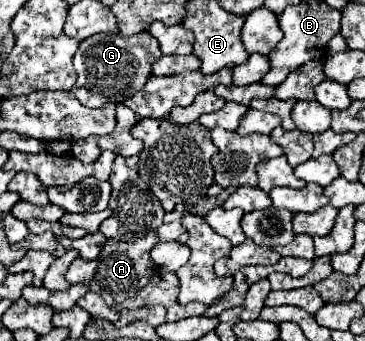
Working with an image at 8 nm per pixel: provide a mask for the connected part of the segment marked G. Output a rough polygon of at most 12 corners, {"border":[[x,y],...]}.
{"border":[[147,31],[97,33],[73,55],[85,107],[123,103],[161,57]]}

